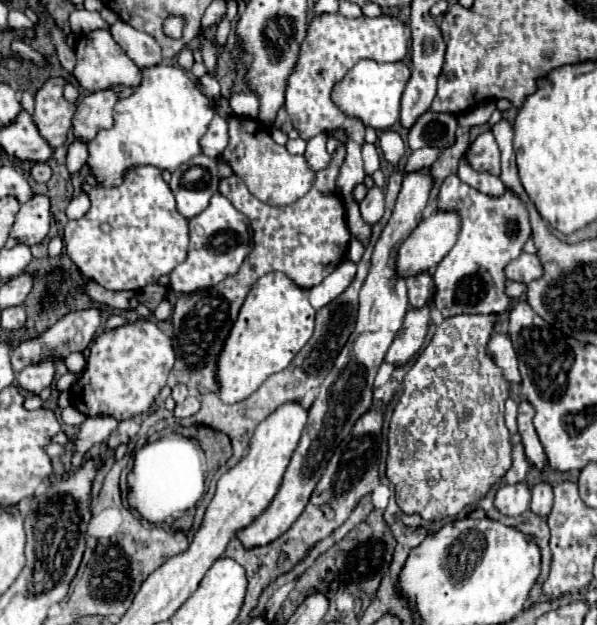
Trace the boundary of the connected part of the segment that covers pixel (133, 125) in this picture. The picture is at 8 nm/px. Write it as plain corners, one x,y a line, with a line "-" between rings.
150,66
142,70
142,82
136,92
114,106
114,126
100,130
88,144
88,168
94,180
104,188
120,186
124,176
136,166
156,166
176,172
188,158
202,152
200,140
206,134
216,104
198,86
198,82
178,66

